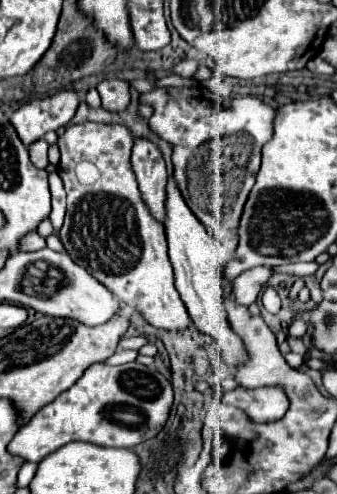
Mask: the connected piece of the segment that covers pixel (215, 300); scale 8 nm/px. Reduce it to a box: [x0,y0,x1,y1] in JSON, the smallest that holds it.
[165,178,245,368]

